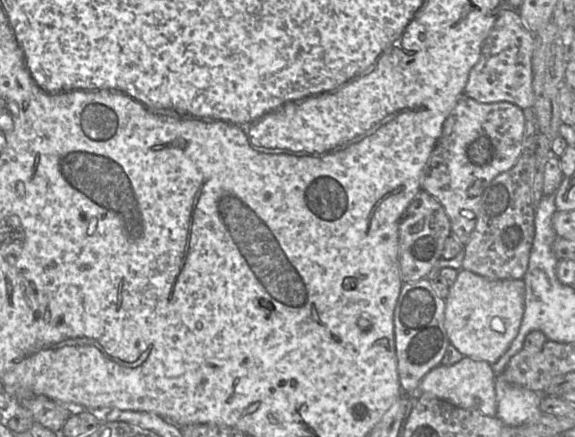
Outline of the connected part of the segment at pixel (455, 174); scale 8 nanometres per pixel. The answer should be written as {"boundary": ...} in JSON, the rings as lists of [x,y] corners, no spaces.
{"boundary":[[[465,93],[446,119],[441,137],[423,172],[422,189],[435,197],[451,223],[451,235],[464,246],[475,228],[479,211],[479,195],[500,174],[510,170],[523,151],[524,112],[509,102],[481,103]]]}

